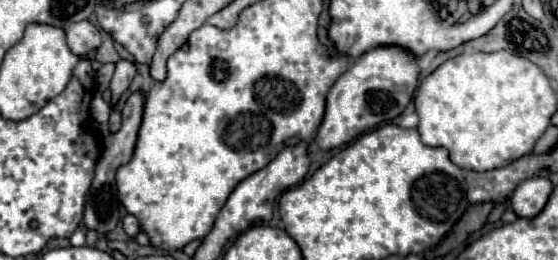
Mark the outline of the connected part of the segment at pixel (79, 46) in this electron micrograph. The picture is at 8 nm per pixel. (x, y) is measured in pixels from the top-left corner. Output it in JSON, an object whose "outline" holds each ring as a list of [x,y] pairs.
{"outline":[[[90,21],[72,23],[66,29],[66,43],[74,55],[84,57],[88,51],[100,47],[100,31]]]}

